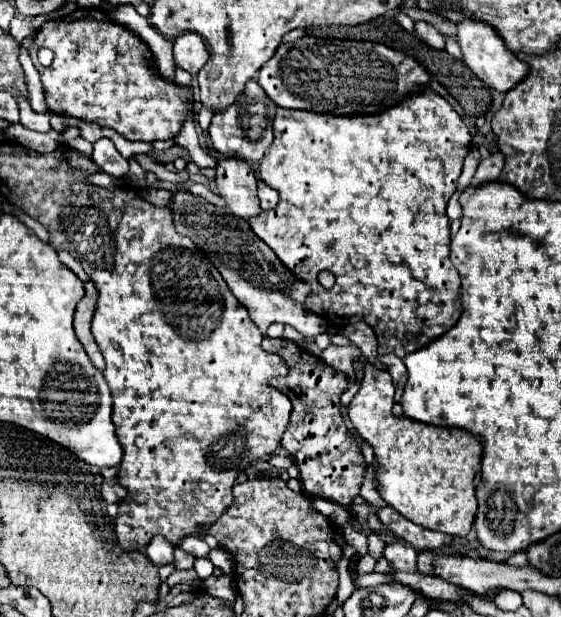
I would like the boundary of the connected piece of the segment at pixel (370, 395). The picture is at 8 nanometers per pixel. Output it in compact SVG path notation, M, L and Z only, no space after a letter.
M372 364L364 366L364 378L360 382L358 394L352 398L348 406L348 418L352 422L352 428L364 438L372 450L374 458L378 462L378 494L380 498L398 510L402 516L412 520L414 524L420 524L430 530L446 532L454 538L466 538L474 516L476 516L476 496L474 496L474 474L480 468L482 458L482 446L480 442L460 428L442 428L442 426L428 426L416 420L410 420L406 416L396 418L392 414L392 402L394 402L394 384L386 370L378 370Z

